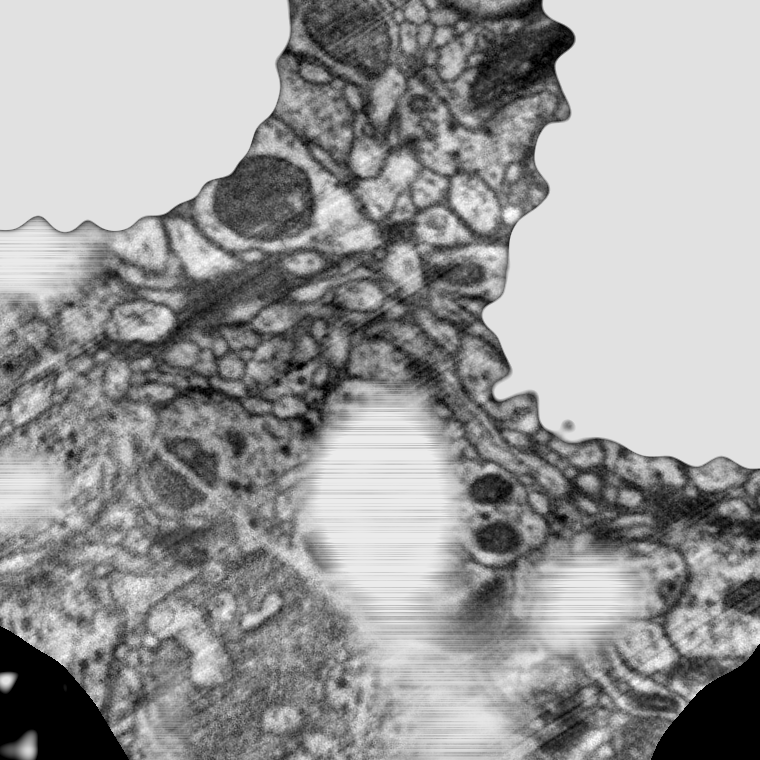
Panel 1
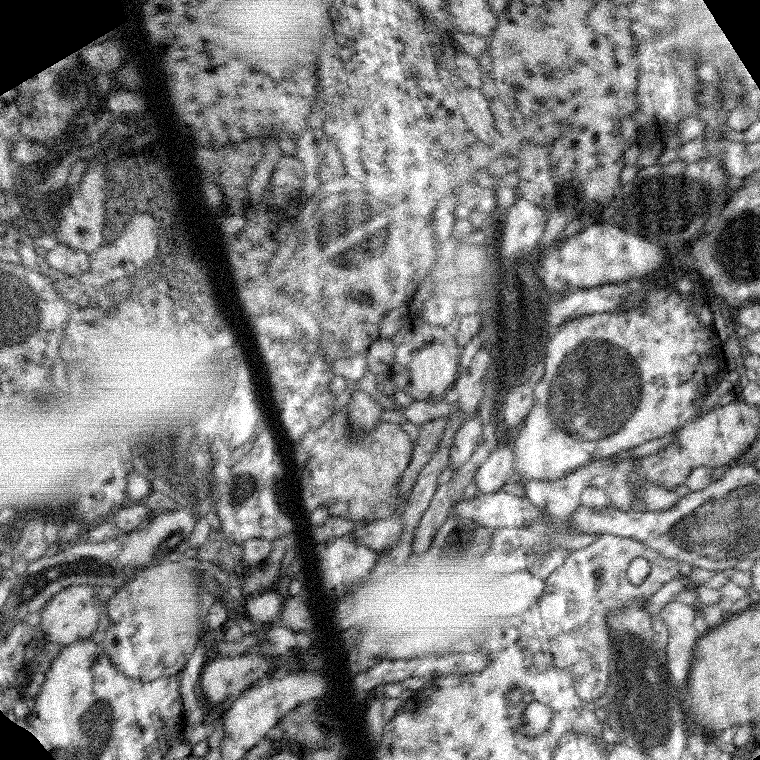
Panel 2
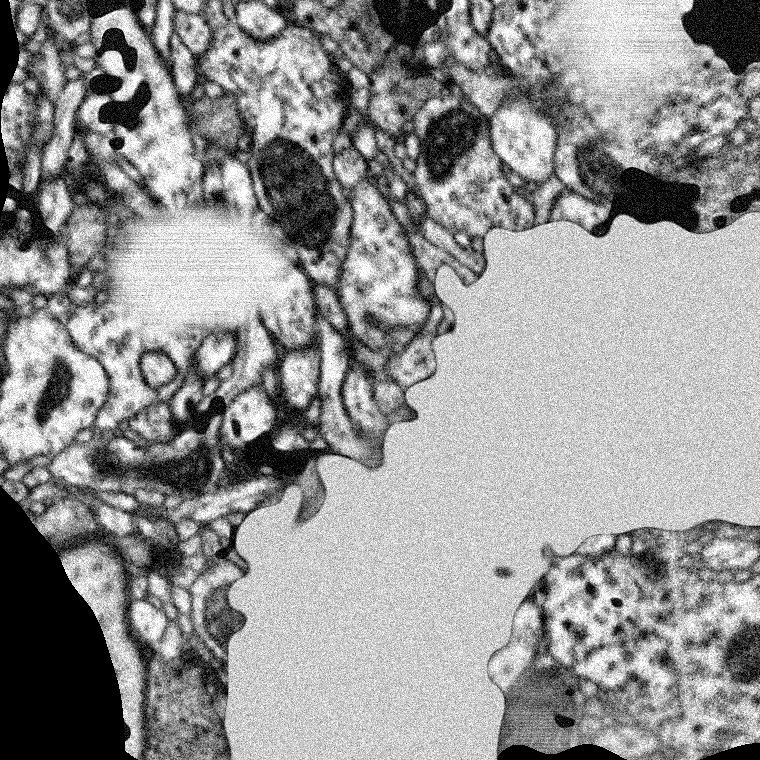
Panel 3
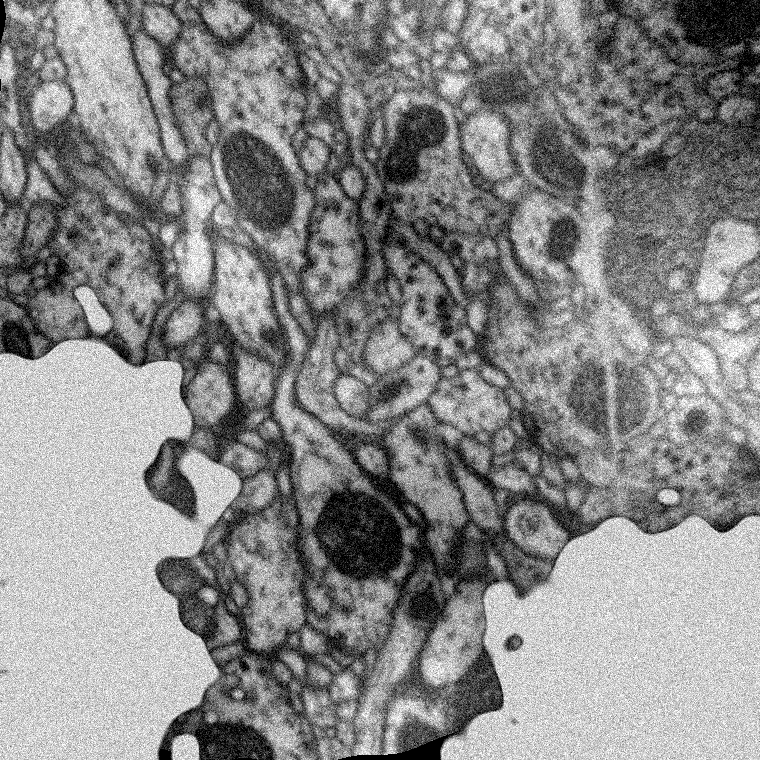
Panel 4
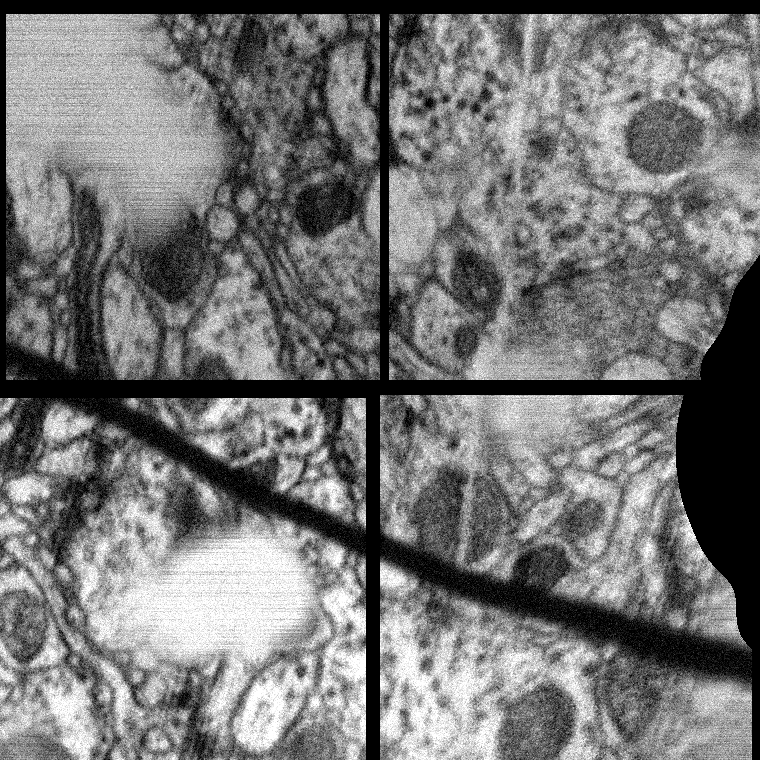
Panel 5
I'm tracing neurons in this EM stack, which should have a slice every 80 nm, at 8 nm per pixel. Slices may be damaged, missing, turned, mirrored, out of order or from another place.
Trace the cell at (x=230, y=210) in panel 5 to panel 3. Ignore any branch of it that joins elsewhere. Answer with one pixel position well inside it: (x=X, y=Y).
(x=350, y=169)

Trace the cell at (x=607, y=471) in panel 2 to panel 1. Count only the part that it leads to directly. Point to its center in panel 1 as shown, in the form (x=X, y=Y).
(x=377, y=195)

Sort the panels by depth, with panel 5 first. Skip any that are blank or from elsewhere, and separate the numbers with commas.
5, 3, 4, 1, 2

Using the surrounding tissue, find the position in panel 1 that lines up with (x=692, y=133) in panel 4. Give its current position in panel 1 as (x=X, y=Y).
(x=314, y=718)

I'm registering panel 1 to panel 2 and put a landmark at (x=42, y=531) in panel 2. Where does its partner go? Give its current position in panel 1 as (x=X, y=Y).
(x=579, y=711)

